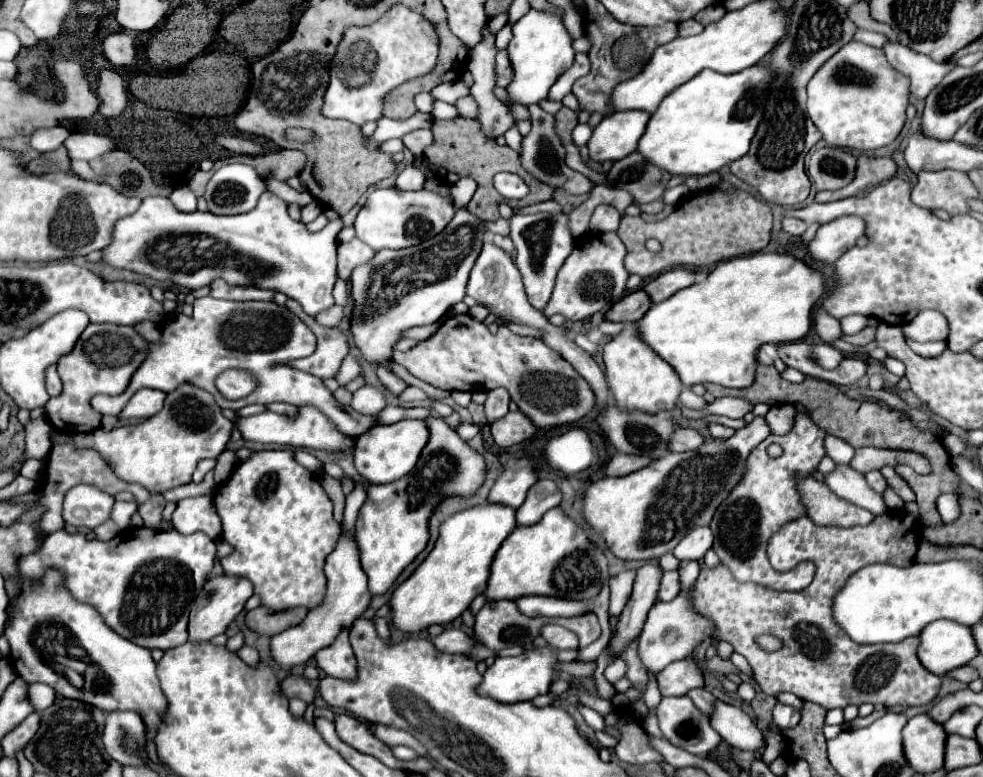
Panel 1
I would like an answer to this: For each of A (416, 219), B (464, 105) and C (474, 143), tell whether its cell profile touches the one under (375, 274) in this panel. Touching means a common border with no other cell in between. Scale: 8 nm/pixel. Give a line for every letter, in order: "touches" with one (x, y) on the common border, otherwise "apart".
A: touches (420, 241)
B: apart
C: touches (475, 213)

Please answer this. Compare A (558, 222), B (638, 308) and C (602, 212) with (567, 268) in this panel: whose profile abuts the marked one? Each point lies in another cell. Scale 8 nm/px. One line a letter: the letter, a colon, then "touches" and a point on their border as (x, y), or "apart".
A: touches (557, 272)
B: touches (615, 302)
C: touches (602, 233)

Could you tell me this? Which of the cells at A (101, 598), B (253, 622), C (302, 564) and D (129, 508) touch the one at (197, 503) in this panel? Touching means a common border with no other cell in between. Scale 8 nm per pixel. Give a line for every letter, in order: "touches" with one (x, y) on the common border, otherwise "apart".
A: touches (194, 533)
B: apart
C: touches (218, 516)
D: apart

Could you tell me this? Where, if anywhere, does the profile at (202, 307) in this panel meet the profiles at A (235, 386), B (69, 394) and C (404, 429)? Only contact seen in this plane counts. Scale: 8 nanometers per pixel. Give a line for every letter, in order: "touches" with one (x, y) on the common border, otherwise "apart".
A: touches (240, 397)
B: touches (122, 391)
C: touches (366, 431)

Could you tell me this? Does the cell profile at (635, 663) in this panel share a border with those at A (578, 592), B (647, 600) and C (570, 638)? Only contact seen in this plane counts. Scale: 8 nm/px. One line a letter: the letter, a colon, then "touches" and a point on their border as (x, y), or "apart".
A: apart
B: touches (627, 645)
C: apart

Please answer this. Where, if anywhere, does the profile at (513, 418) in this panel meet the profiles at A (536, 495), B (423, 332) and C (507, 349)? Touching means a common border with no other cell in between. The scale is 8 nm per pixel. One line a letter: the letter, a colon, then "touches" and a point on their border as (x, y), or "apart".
A: apart
B: apart
C: touches (530, 419)

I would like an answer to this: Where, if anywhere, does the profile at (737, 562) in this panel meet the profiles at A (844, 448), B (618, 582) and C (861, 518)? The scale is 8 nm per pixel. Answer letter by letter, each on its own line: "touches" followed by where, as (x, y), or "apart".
A: touches (823, 445)
B: apart
C: touches (799, 492)

